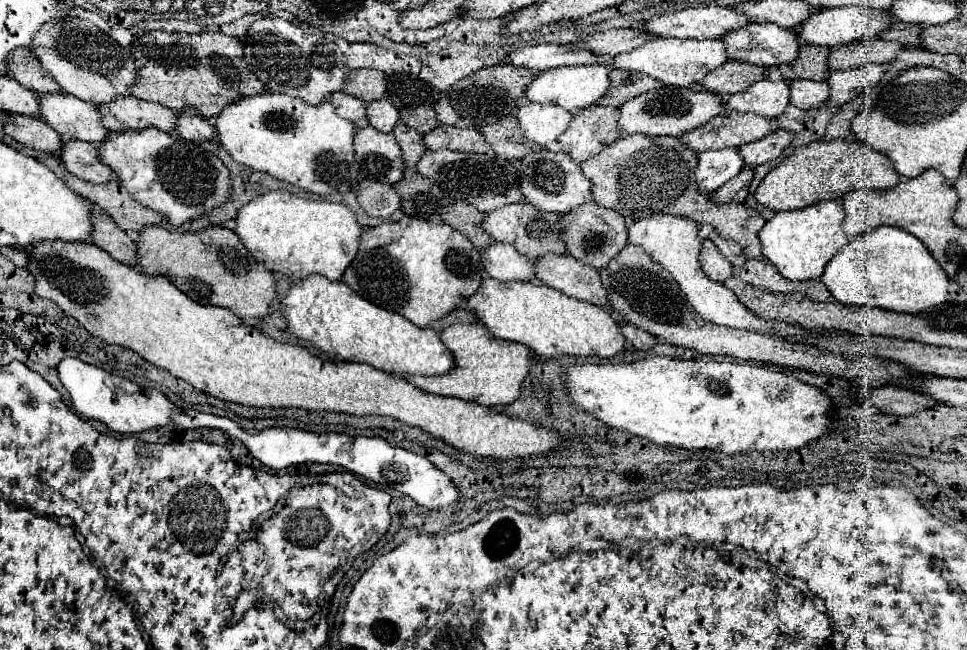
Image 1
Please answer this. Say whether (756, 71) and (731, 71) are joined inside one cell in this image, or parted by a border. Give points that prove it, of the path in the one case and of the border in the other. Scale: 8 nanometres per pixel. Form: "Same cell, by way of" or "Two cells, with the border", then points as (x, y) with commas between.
Same cell, by way of (744, 68)

